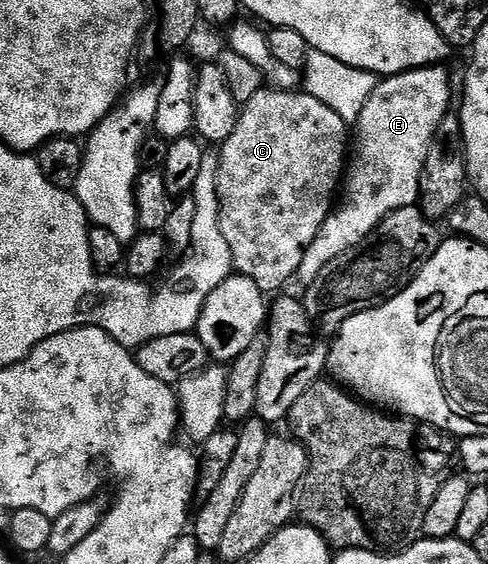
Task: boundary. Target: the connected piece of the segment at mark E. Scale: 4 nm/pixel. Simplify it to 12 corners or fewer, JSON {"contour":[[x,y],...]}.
{"contour":[[445,66],[378,83],[355,155],[296,274],[313,284],[420,201],[450,115]]}

